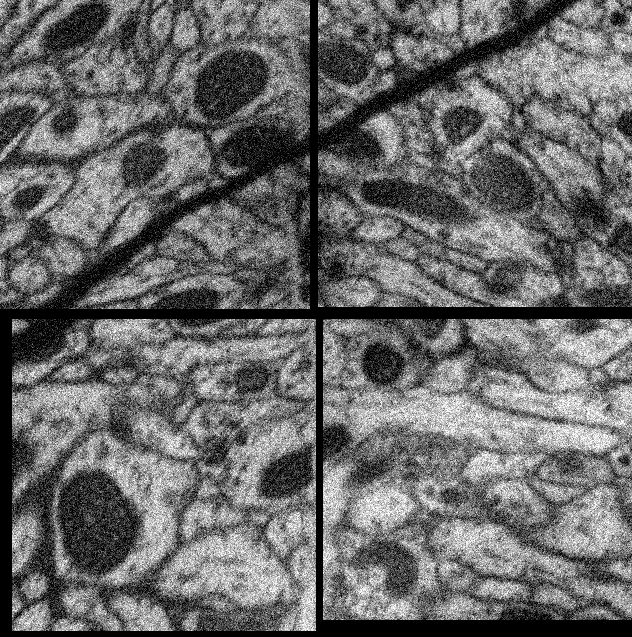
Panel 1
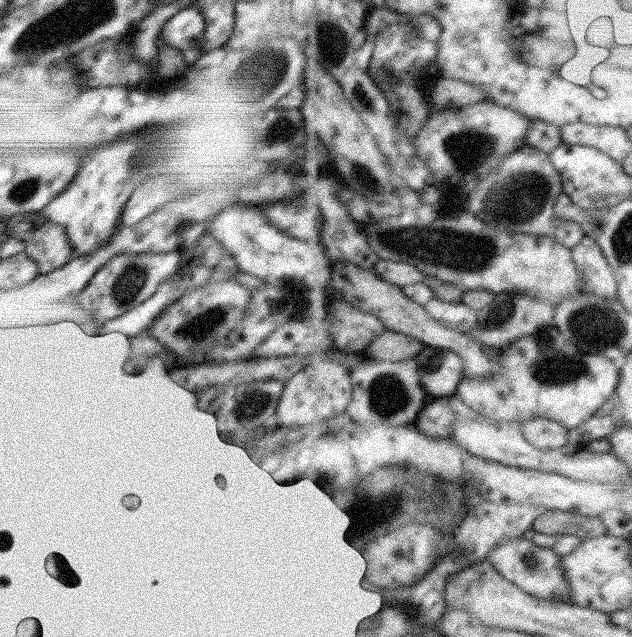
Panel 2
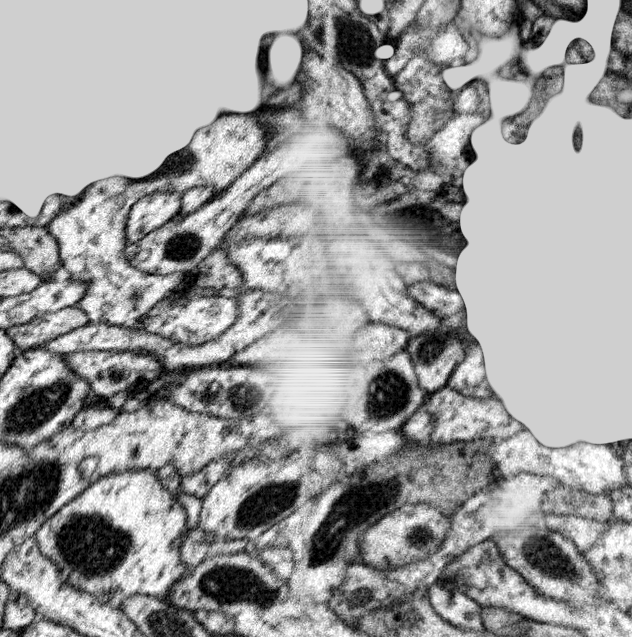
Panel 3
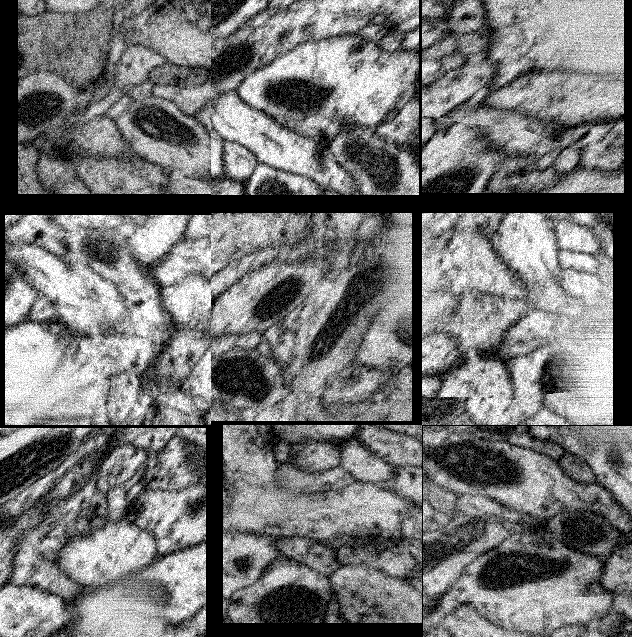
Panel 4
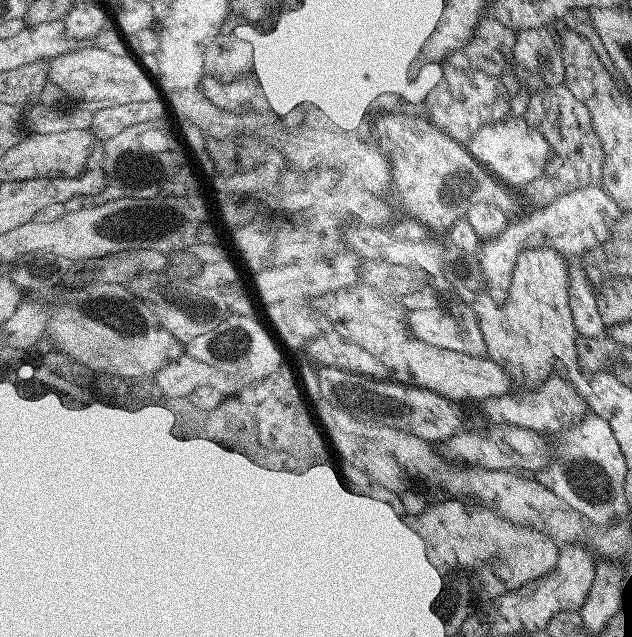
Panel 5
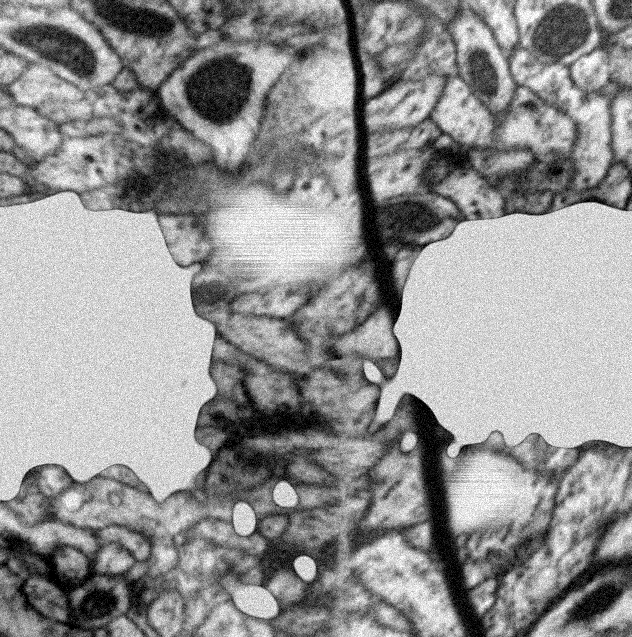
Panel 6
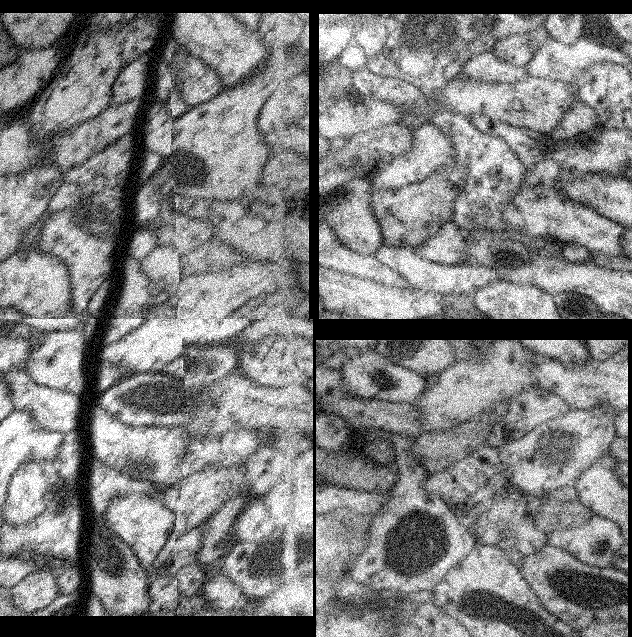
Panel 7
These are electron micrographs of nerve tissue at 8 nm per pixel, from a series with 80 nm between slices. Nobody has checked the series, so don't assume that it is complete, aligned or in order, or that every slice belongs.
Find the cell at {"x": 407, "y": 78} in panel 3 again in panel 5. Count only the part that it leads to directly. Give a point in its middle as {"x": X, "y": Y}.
{"x": 254, "y": 92}

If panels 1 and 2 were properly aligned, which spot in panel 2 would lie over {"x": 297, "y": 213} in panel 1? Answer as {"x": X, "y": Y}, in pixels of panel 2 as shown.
{"x": 323, "y": 238}

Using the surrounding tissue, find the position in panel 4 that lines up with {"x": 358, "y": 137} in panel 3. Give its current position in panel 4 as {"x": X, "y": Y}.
{"x": 133, "y": 353}

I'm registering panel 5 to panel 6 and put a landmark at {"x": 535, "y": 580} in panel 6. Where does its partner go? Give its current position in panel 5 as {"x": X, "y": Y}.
{"x": 600, "y": 97}

